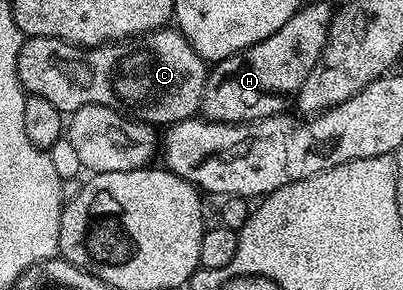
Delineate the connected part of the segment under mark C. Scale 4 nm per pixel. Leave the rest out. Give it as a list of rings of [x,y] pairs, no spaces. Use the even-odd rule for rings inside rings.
[[[173,26],[156,28],[153,32],[132,36],[130,40],[115,40],[96,48],[68,44],[66,40],[50,36],[31,36],[23,42],[17,59],[17,77],[26,93],[47,98],[47,102],[53,103],[63,114],[75,113],[85,106],[111,107],[152,126],[168,126],[196,117],[201,112],[206,75],[207,61]]]

